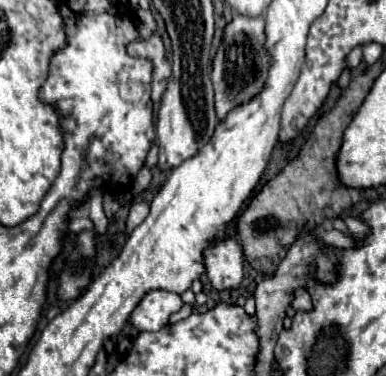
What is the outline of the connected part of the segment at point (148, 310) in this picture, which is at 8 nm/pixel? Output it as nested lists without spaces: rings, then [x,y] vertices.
[[[149,291],[131,313],[131,325],[137,331],[159,331],[167,325],[169,315],[183,307],[179,295],[169,291]]]

